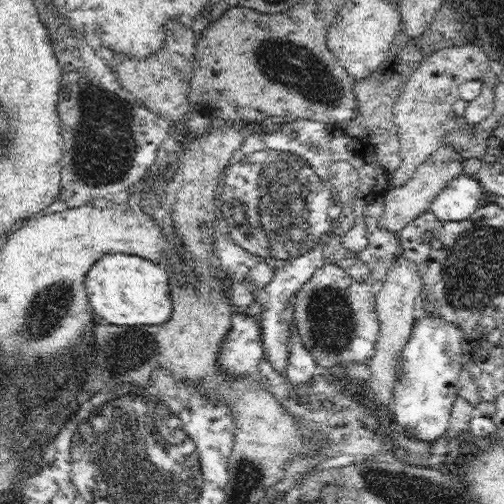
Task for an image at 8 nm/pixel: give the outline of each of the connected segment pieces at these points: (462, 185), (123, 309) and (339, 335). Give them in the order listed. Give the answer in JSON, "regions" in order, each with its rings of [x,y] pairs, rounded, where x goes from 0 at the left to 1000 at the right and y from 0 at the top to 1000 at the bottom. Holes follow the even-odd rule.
{"regions":[[[[917,341],[873,379],[851,417],[881,438],[931,435],[952,407],[958,379],[958,369],[942,351]]],[[[214,504],[183,524],[169,552],[169,569],[179,609],[187,625],[202,629],[210,641],[234,647],[266,649],[270,645],[321,645],[337,631],[343,601],[337,575],[341,542],[325,538],[313,522],[290,516],[266,504]]],[[[726,425],[726,470],[730,488],[714,500],[690,496],[679,482],[663,480],[655,470],[655,492],[643,502],[661,516],[629,534],[615,556],[581,587],[585,609],[585,645],[601,677],[601,687],[623,708],[631,724],[659,730],[679,714],[720,720],[744,698],[754,647],[746,613],[746,589],[762,563],[762,552],[782,524],[782,508],[796,496],[790,460],[778,460],[750,446],[758,425]],[[679,512],[712,512],[734,534],[730,556],[706,558],[687,538],[667,526],[667,516]]]]}

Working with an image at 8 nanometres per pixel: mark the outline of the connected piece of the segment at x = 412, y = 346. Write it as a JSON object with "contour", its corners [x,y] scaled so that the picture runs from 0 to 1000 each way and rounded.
{"contour":[[[833,609],[817,665],[788,716],[794,734],[788,734],[788,762],[778,770],[778,839],[792,851],[804,847],[837,877],[861,877],[889,853],[897,802],[911,782],[911,744],[919,734],[917,675],[921,657],[913,645],[869,633]]]}

